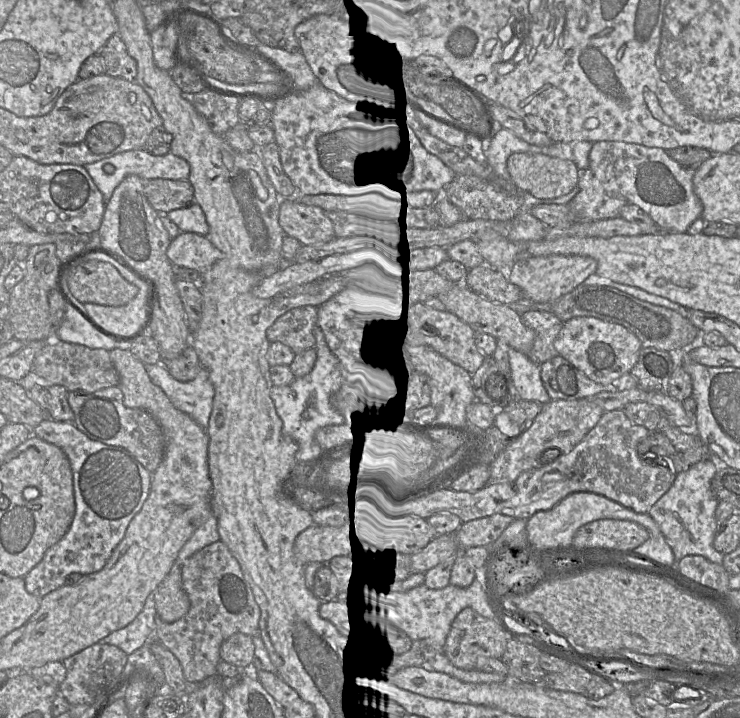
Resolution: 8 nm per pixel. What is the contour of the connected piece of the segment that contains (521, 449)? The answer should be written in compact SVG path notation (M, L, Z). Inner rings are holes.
M587 398L575 400L551 399L549 402L543 404L541 411L536 416L531 426L519 436L512 439L491 462L490 482L512 482L516 480L521 473L547 464L544 459L544 451L550 447L559 448L562 454L568 453L598 423L603 414L604 410L597 404L589 401Z

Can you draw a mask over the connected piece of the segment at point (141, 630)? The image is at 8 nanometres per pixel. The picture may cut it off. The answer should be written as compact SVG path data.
M150 594L142 611L137 617L122 629L110 633L98 643L109 644L120 648L127 655L154 640L156 630L156 607L154 595Z

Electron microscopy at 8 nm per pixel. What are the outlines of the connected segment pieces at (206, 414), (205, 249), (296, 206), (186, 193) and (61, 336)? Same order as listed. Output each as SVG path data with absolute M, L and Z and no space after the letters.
M164 361L156 364L146 364L145 369L151 381L163 390L175 408L189 415L205 430L207 429L213 409L214 386L209 372L204 367L200 369L193 380L188 382L180 382L174 379L165 367Z
M182 232L172 239L167 257L174 268L189 268L204 273L224 254L206 236L192 232Z
M281 199L279 224L286 235L297 239L302 245L322 244L334 238L333 224L326 212L297 199Z
M150 179L145 182L144 194L150 205L161 214L187 208L195 203L194 188L187 180Z
M66 302L63 321L54 332L54 339L111 351L118 344L96 329L72 303Z

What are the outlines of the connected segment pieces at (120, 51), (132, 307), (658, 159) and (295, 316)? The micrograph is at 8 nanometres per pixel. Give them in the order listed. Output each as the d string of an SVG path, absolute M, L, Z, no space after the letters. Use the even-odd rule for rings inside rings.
M118 34L112 35L99 52L105 73L127 81L136 80L137 62L129 55L126 45Z
M111 258L111 265L113 265L119 273L130 283L135 285L138 288L137 295L127 304L123 306L103 306L92 303L83 303L86 309L86 312L94 322L103 327L104 329L114 333L118 336L129 340L136 340L137 338L143 336L147 328L152 321L152 310L153 310L153 300L155 297L155 288L152 287L146 281L140 279L128 269L119 264L116 260Z
M621 141L594 142L589 153L589 165L580 173L578 193L568 206L578 220L597 221L617 217L624 205L634 204L648 214L662 232L685 233L694 221L701 218L703 211L694 190L693 173L674 161L662 148Z
M303 306L279 317L266 332L269 343L280 342L295 354L315 348L314 328L317 326L317 307Z

